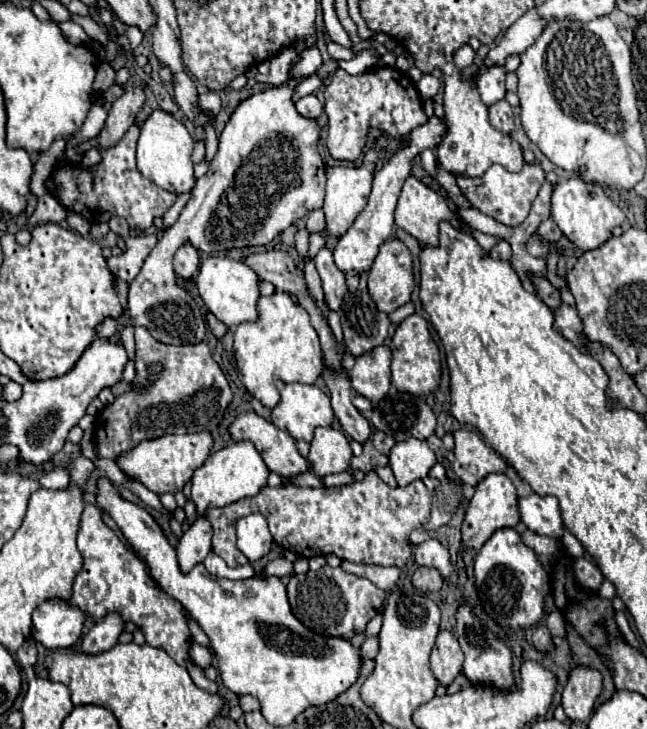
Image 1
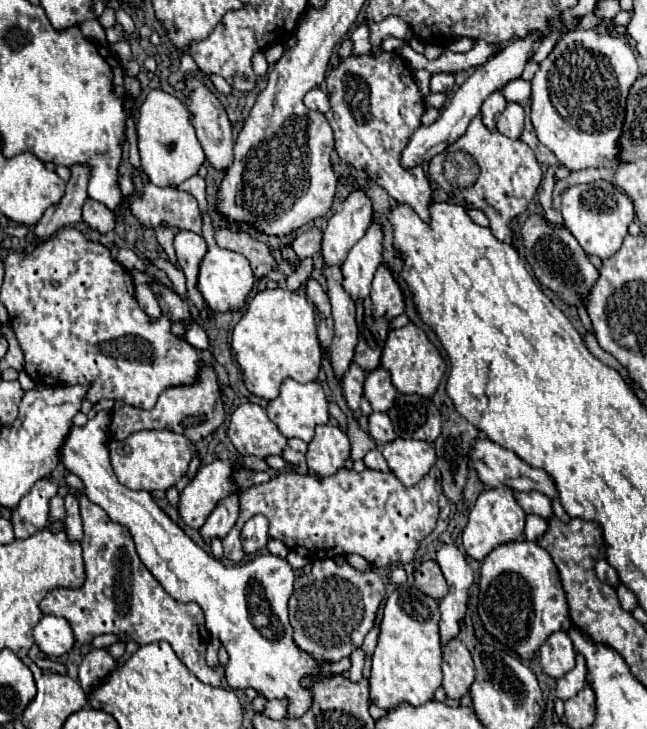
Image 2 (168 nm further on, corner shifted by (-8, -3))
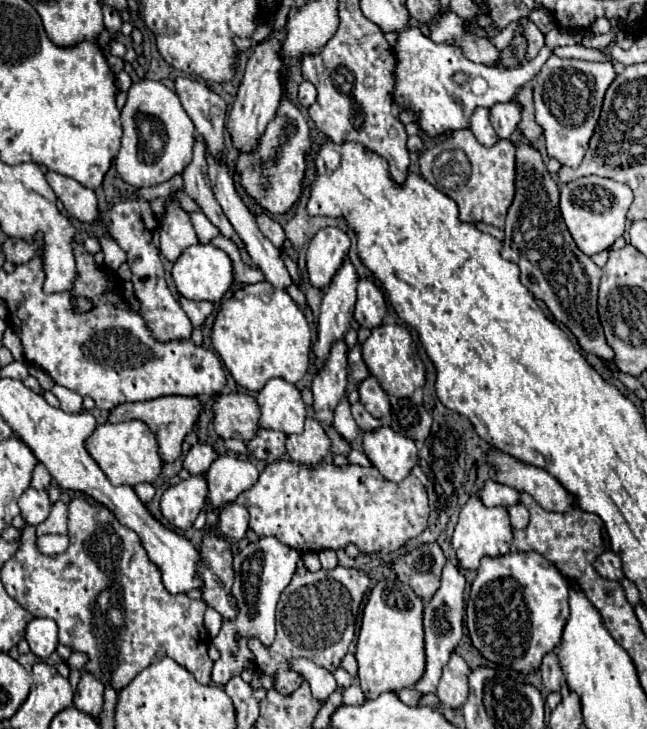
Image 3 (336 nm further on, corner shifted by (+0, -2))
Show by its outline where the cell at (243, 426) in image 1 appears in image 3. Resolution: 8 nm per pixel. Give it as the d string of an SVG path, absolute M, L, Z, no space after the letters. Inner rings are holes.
M250 394L218 396L214 404L214 430L224 438L250 442L260 428L260 408Z

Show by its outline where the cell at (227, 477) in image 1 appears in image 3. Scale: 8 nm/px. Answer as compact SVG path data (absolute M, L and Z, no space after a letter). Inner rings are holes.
M190 476L162 494L162 516L176 528L192 528L196 516L204 510L208 496L208 482L204 476Z

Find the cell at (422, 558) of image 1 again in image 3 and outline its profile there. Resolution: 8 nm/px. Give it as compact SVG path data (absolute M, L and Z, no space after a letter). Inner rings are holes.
M450 560L444 564L442 570L442 584L438 588L438 592L432 596L430 602L426 602L424 606L424 632L426 632L426 672L422 676L422 680L414 686L418 692L428 694L428 692L436 692L436 684L440 680L440 672L444 668L444 664L448 662L448 656L452 654L452 650L456 648L456 644L460 642L462 634L464 634L464 626L462 626L462 616L464 616L464 588L466 588L466 578L464 574L458 570L458 566L454 566Z

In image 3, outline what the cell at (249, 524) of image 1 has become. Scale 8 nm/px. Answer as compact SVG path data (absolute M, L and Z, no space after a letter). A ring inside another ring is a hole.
M230 504L230 506L222 508L218 528L230 540L236 540L236 542L244 540L248 528L250 528L248 510L244 506L238 506L238 504Z

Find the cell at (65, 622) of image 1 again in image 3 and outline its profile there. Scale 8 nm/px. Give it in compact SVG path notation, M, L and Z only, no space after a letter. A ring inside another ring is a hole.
M34 618L26 626L26 640L30 650L46 660L58 646L58 626L50 618Z

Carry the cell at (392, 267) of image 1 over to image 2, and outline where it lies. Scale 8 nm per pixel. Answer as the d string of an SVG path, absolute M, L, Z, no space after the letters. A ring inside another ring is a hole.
M380 265L374 279L372 279L372 315L378 319L386 319L392 321L394 317L404 313L404 297L402 291L396 283L396 279L392 277L392 273Z

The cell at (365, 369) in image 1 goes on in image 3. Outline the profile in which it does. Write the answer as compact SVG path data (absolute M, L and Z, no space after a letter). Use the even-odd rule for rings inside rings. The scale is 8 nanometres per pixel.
M368 376L366 380L360 382L358 386L360 392L360 402L362 406L376 418L384 418L390 412L390 402L388 402L388 394L382 390L382 386L378 384L378 380L374 376Z

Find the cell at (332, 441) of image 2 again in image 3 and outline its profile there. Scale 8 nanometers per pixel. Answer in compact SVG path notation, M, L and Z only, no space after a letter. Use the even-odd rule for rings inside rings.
M308 418L304 424L304 432L296 436L288 436L286 450L294 462L304 466L316 466L330 454L332 442L324 432L322 424L314 418Z

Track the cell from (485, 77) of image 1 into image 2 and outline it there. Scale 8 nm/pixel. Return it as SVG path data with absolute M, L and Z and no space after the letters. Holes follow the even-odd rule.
M492 93L492 95L482 103L480 117L482 117L482 123L484 123L490 131L496 131L496 121L498 121L500 113L504 111L504 107L506 107L506 99L504 99L500 93Z

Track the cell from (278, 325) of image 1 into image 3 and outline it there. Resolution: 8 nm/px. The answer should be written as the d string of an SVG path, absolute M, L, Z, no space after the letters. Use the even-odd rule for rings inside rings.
M258 282L222 300L214 322L212 346L234 380L248 392L258 392L274 376L290 384L302 380L310 364L312 332L304 312L284 290L270 282Z

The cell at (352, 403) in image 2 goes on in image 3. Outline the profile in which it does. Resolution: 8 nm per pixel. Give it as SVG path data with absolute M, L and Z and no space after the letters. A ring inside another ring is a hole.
M346 396L338 402L338 406L336 406L336 410L334 410L334 428L336 428L348 442L354 440L354 436L358 434L358 426L356 426L356 422L354 422L354 418L352 418L350 402L348 402Z

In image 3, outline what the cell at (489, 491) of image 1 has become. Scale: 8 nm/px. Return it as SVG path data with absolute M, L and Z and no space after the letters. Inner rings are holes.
M472 496L460 510L460 518L452 534L452 548L456 550L460 566L468 570L476 570L482 556L502 556L508 552L512 548L512 526L508 510L504 506L488 508L478 496Z

